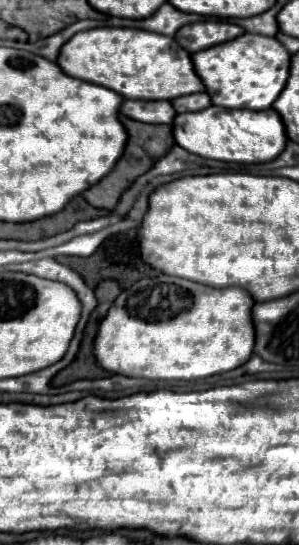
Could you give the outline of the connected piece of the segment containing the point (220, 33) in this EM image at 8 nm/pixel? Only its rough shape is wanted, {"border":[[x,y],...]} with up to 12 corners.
{"border":[[199,21],[177,31],[193,53],[243,35],[235,23]]}

